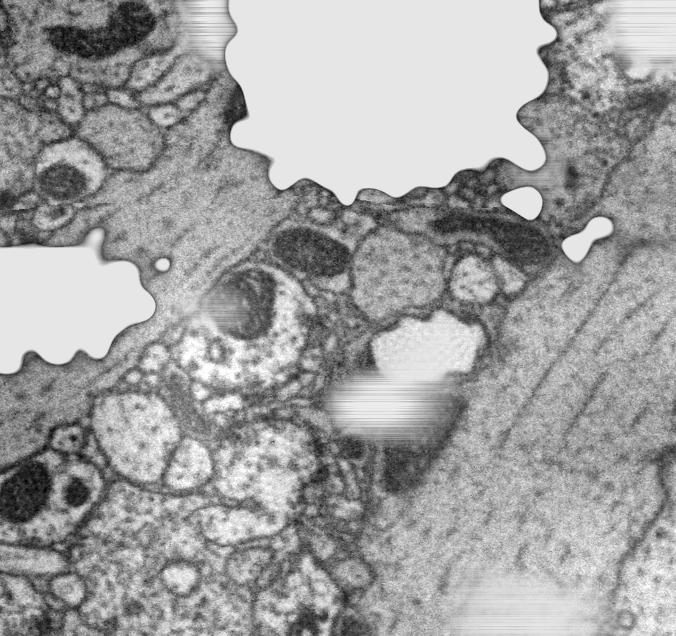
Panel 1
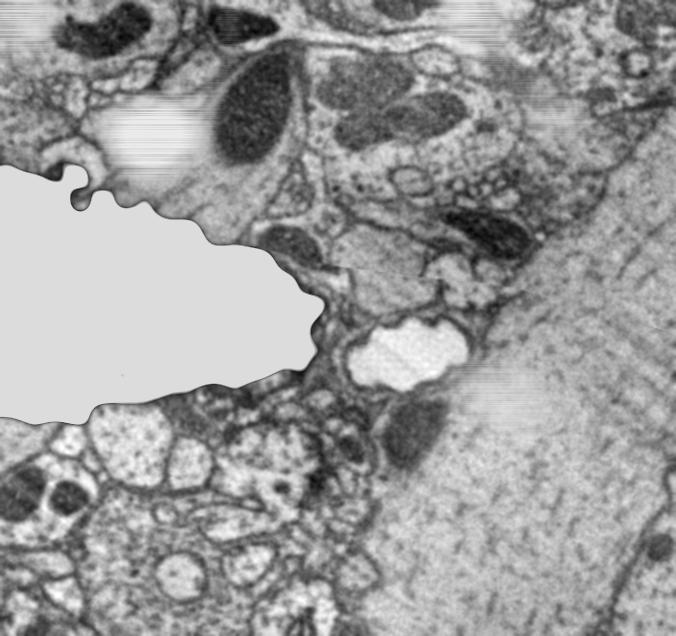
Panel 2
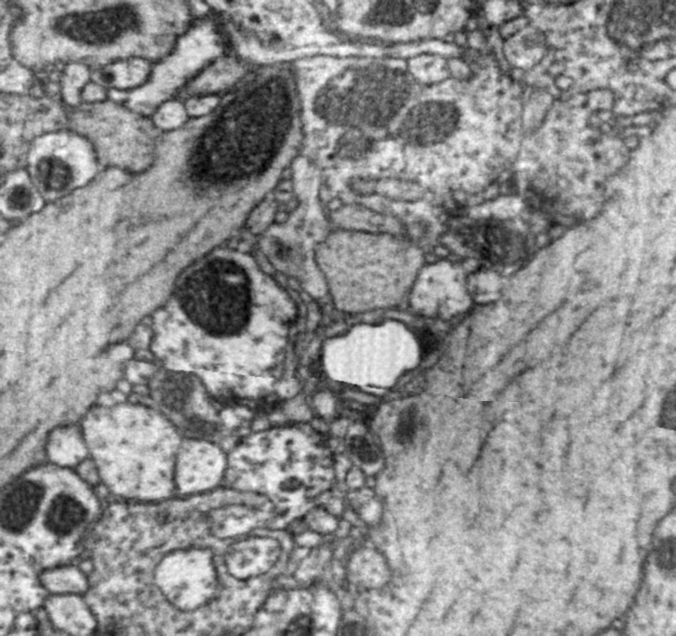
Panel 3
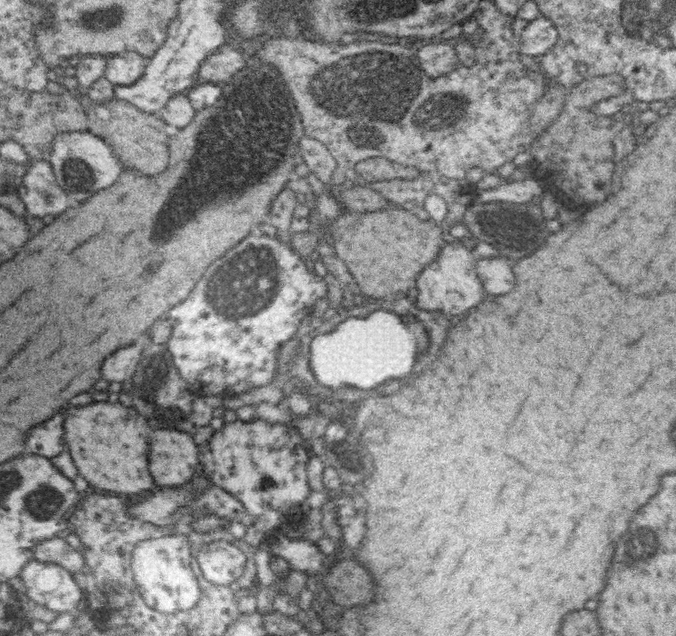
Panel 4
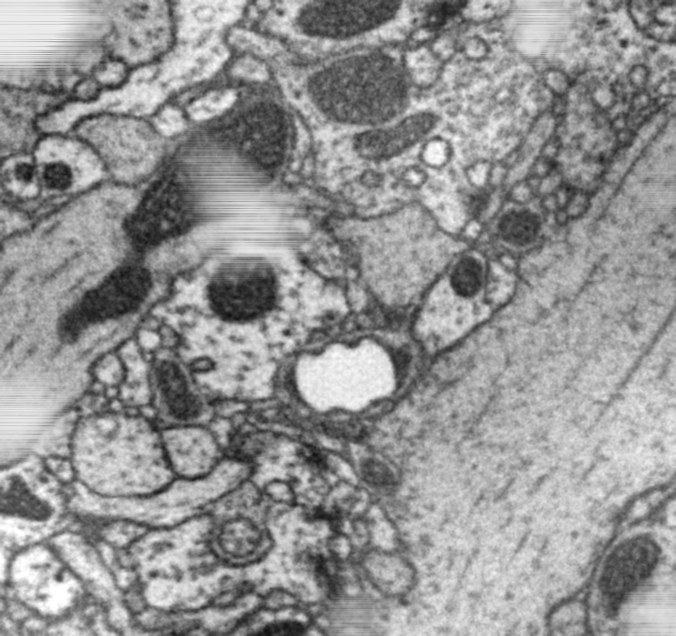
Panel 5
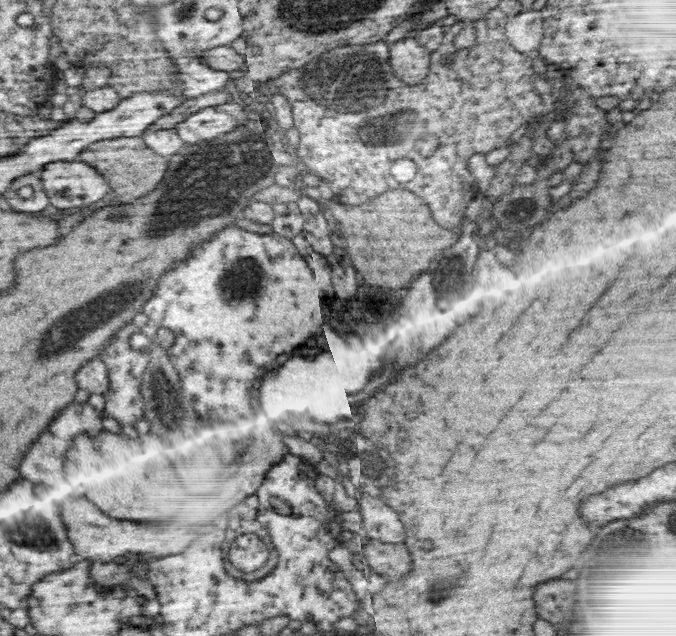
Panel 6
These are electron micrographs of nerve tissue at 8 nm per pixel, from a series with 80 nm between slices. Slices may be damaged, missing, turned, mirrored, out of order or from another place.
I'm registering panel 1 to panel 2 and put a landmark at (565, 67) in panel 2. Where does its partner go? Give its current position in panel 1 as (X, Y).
(563, 68)

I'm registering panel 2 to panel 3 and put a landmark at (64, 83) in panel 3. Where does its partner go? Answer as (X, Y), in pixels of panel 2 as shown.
(69, 92)

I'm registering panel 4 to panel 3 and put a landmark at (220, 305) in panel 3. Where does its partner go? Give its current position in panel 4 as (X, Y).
(244, 296)

